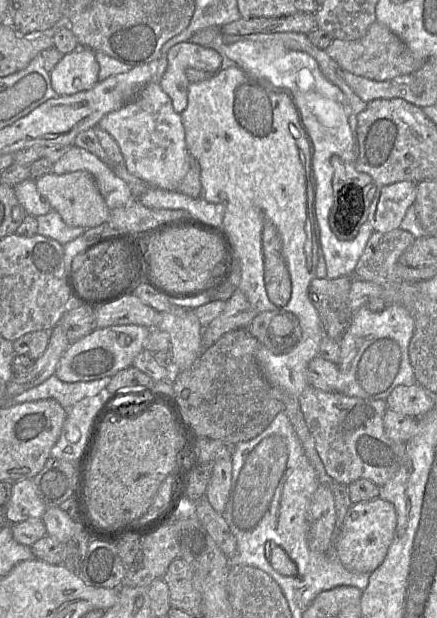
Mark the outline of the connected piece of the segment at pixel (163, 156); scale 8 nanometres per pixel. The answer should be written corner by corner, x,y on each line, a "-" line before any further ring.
158,81
147,83
133,100
103,116
97,125
108,132
118,143
128,171
152,187
175,191
187,174
190,154
185,142
181,115
174,110
171,98
162,90

